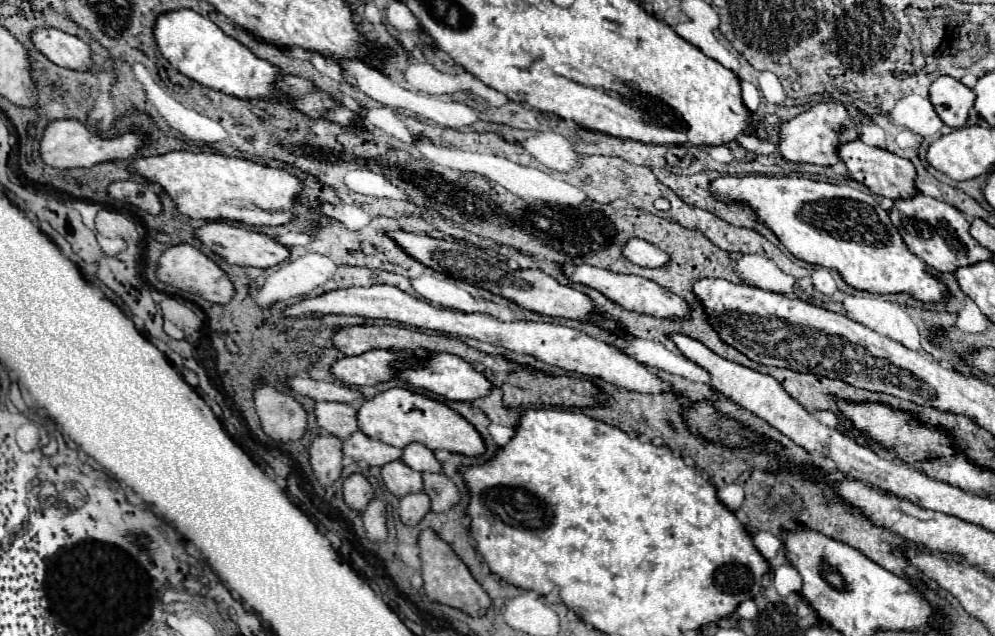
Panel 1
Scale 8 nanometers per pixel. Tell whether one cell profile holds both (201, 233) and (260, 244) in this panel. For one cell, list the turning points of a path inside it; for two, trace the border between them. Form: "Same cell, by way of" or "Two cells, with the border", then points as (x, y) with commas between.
Same cell, by way of (231, 241)

